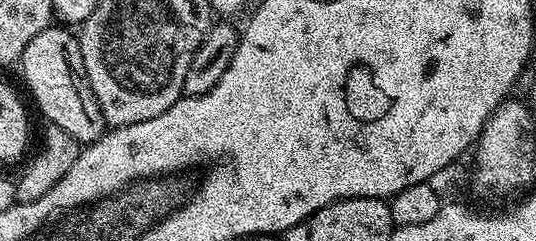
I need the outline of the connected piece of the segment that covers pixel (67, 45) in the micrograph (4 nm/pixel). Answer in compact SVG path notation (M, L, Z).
M51 25L36 33L36 37L28 41L28 49L24 49L20 68L35 105L47 119L45 122L64 129L64 133L72 133L78 144L89 145L106 134L108 124L86 76L78 35L70 31L73 30L62 25Z

